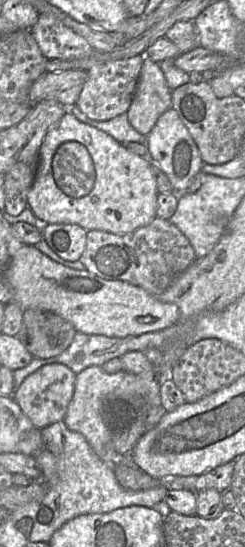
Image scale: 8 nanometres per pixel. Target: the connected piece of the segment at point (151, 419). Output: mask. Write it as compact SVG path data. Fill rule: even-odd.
M178 339L173 341L166 348L163 349L164 361L160 366L154 366L150 372L145 372L140 375L135 375L127 371L120 371L116 373L106 372L102 366L89 366L82 370L76 375L75 389L73 398L68 406L64 422L70 430L81 433L88 444L95 452L95 454L104 462L113 465L117 464L124 457L116 452L113 442L113 434L111 427L106 423L106 413L105 413L105 400L108 398L120 398L120 399L137 399L143 398L148 405L148 419L147 419L147 430L154 427L159 423L162 417L167 413L162 405L161 401L161 386L169 378L172 378L172 370L181 356L185 353L186 343L183 339Z

